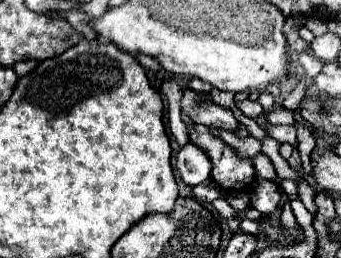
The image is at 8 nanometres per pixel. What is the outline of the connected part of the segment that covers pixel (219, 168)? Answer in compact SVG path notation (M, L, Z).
M188 122L188 138L194 146L204 148L208 154L212 162L210 176L222 190L248 190L254 184L256 176L252 160L234 156L232 148L222 140L214 140L214 136L202 138L194 130L194 122Z

